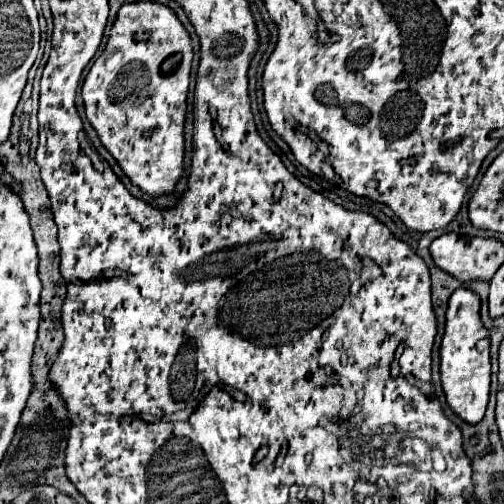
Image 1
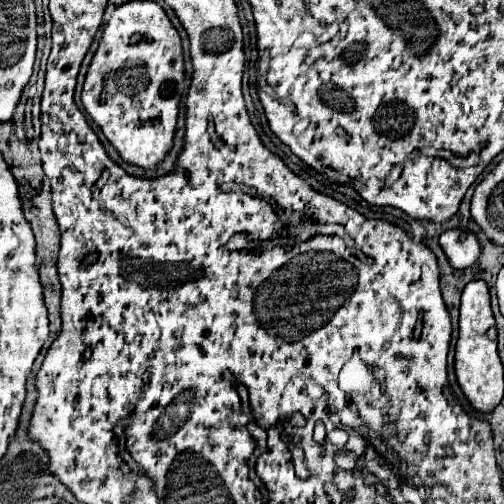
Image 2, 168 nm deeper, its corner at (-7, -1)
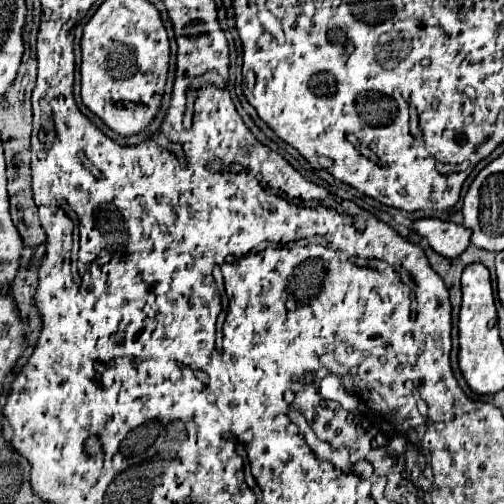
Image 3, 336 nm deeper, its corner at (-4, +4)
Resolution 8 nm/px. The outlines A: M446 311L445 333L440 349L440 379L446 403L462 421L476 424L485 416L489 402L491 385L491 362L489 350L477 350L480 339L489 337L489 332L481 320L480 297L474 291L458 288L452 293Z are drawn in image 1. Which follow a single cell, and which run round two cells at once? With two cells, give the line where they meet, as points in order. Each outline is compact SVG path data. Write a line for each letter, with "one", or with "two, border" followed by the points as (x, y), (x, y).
A: one

